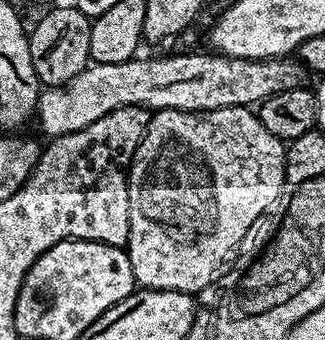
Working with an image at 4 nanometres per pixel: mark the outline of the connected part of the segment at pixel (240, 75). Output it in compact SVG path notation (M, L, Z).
M221 53L209 54L210 55L166 55L163 59L142 59L143 57L135 57L126 63L117 63L116 65L91 62L90 66L85 67L75 79L68 81L64 86L48 87L39 94L36 123L39 123L39 125L47 131L47 136L53 137L56 135L63 135L64 133L76 133L76 129L84 129L88 125L92 125L92 121L100 121L100 117L112 113L112 109L120 109L121 107L144 107L153 109L154 111L215 111L216 109L224 109L225 107L250 107L251 105L261 103L263 99L272 97L278 91L287 91L293 87L303 86L305 79L302 78L307 78L308 75L306 68L290 57L283 57L280 59L232 59L229 55Z

